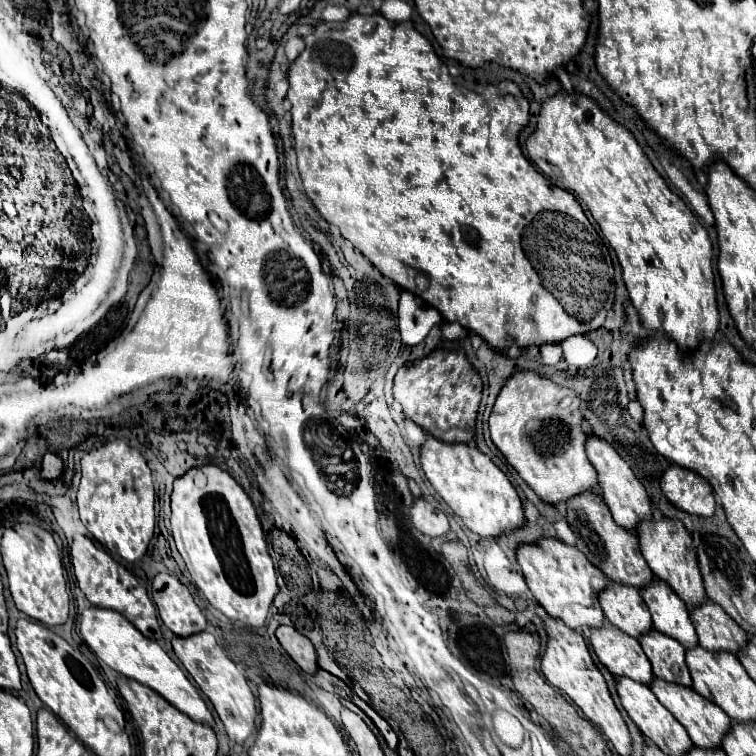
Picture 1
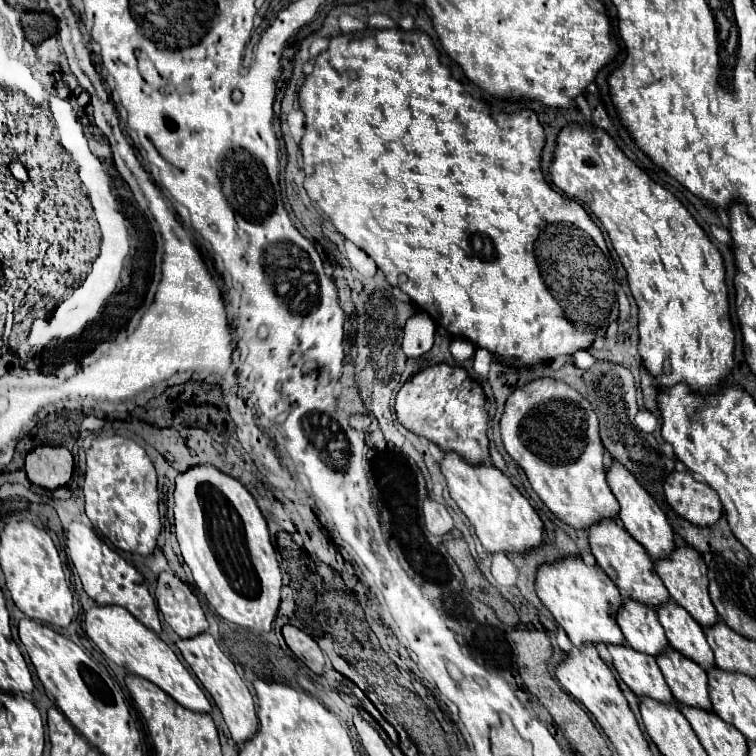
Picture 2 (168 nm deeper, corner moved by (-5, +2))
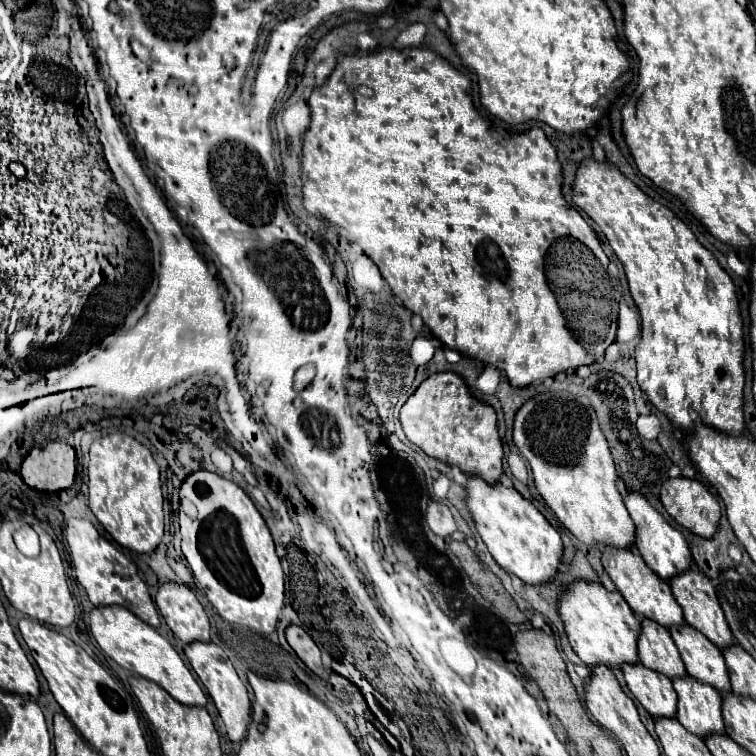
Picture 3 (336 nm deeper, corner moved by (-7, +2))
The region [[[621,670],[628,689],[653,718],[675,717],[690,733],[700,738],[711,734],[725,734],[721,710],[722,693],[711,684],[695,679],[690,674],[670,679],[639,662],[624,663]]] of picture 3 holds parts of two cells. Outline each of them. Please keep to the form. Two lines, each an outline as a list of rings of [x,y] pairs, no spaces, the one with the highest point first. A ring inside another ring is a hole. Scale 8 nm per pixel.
[[[624,663],[622,673],[628,689],[653,718],[675,717],[677,694],[669,677],[642,663]]]
[[[690,674],[671,679],[677,694],[675,718],[690,733],[700,738],[711,734],[725,734],[722,716],[722,693],[695,679]]]

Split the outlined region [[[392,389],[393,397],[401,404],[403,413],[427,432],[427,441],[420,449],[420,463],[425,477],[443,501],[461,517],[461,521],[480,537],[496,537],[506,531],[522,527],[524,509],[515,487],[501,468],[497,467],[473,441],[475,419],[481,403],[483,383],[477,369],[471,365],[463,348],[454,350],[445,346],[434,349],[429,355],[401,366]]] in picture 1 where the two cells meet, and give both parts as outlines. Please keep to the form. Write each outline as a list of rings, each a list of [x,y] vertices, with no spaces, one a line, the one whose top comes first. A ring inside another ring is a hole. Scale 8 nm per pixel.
[[[441,346],[434,349],[420,360],[401,366],[394,379],[393,397],[408,419],[441,441],[473,441],[483,383],[463,348],[453,351]]]
[[[427,434],[427,441],[423,443],[420,449],[420,463],[422,470],[425,471],[425,477],[433,486],[433,489],[443,497],[443,501],[455,511],[455,515],[461,517],[461,521],[480,537],[496,537],[506,531],[522,527],[525,521],[524,509],[521,506],[521,500],[515,487],[501,468],[497,467],[485,453],[479,450],[474,441],[470,443],[445,442],[441,439]]]

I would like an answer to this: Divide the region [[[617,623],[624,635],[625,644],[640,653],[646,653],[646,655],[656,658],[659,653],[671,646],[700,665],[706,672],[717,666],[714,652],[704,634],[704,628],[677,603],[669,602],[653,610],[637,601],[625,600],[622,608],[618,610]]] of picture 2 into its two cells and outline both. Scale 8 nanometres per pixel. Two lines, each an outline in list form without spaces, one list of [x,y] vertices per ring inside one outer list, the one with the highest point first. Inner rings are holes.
[[[625,600],[617,613],[617,623],[624,635],[625,644],[653,658],[668,648],[668,638],[656,610],[637,601]]]
[[[669,602],[658,606],[655,610],[669,646],[693,660],[706,672],[717,666],[704,628],[691,618],[686,609],[677,603]]]

